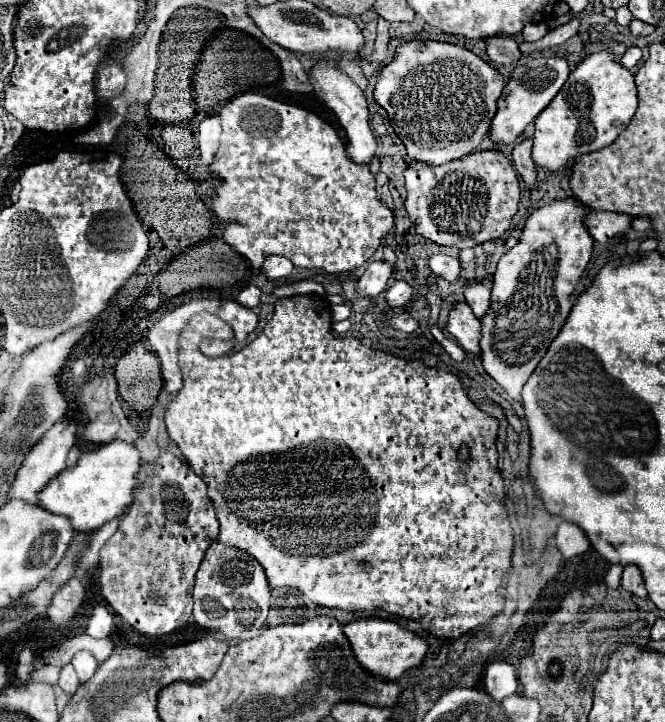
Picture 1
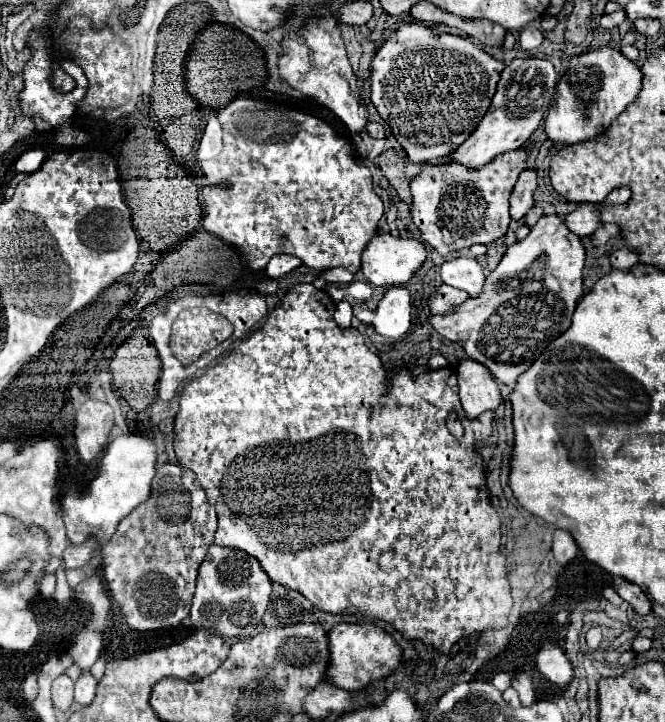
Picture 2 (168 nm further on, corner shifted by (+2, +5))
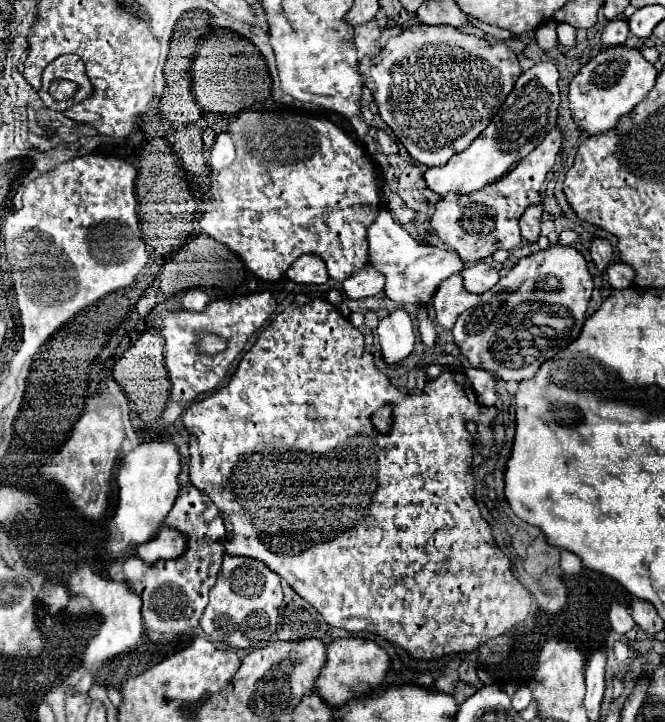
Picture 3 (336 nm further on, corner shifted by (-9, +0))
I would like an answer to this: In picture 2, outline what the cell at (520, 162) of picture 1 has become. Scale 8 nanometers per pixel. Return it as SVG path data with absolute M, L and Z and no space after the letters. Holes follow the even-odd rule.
M525 169L511 193L511 217L521 219L533 205L533 191L537 187L537 171Z

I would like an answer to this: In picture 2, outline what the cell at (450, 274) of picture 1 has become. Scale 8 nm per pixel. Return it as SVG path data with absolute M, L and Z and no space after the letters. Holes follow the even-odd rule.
M457 257L457 259L445 261L439 273L441 273L443 283L463 289L471 297L477 297L485 283L483 267L477 263L477 259L471 259L471 257Z

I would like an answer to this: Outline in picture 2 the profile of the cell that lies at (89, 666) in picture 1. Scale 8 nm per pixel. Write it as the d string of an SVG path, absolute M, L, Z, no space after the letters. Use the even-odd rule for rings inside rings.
M83 669L79 679L75 681L75 703L77 705L87 705L95 697L95 687L97 679L91 675L91 669Z

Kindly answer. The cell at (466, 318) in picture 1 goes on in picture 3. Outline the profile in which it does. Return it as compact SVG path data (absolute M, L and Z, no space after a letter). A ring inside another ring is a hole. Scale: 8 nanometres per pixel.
M450 276L434 292L432 304L436 310L436 320L442 328L450 330L456 318L470 306L478 302L478 294L472 294L464 288L462 276Z

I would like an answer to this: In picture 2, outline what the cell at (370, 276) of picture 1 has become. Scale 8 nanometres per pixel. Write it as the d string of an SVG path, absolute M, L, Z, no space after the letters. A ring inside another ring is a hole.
M379 229L377 235L369 241L369 245L363 251L361 271L367 279L367 283L373 287L391 287L391 285L399 287L411 279L411 275L421 267L423 261L425 261L425 245L421 241L397 239Z

